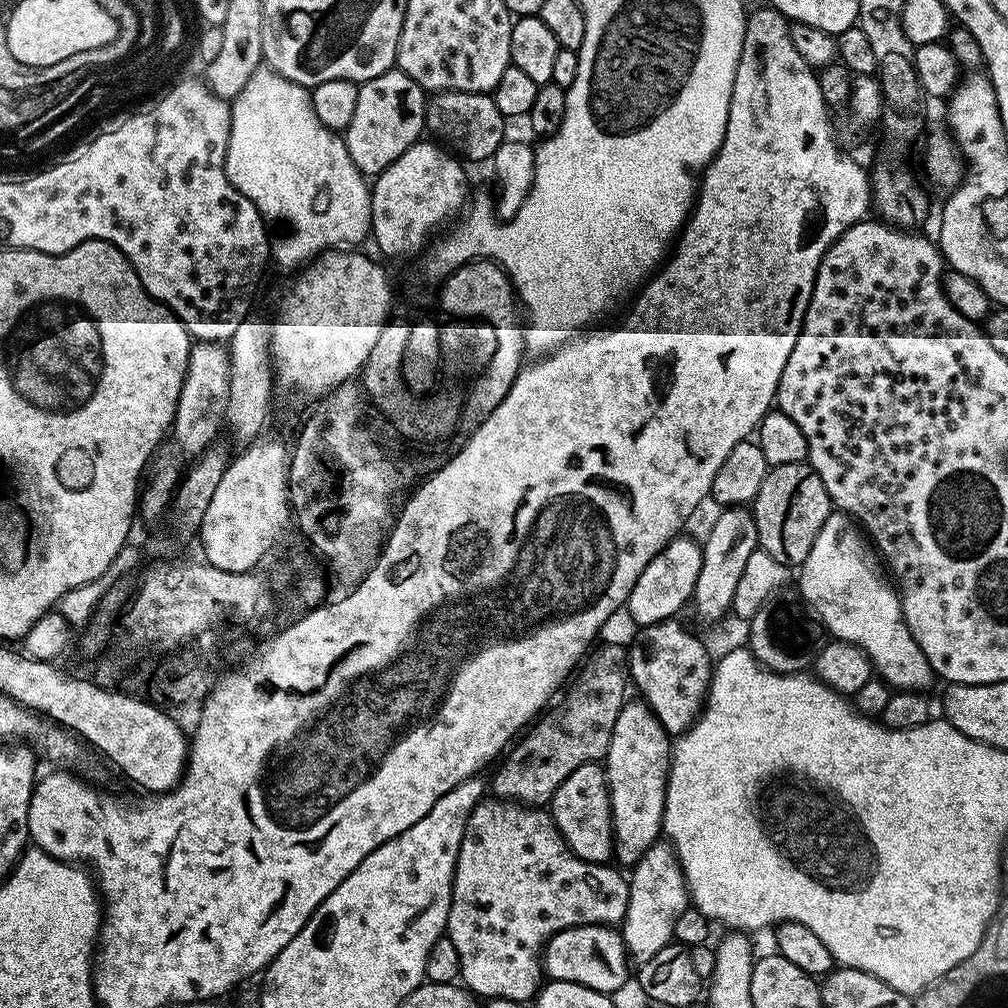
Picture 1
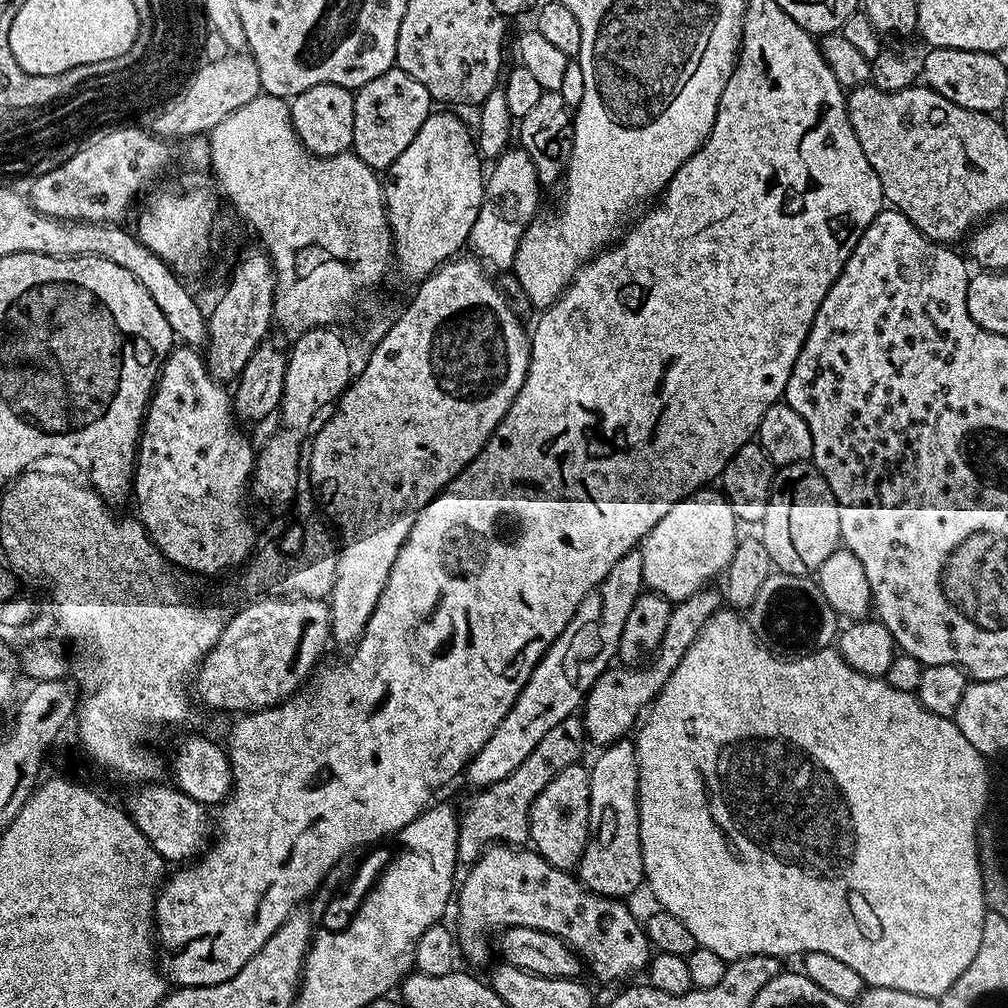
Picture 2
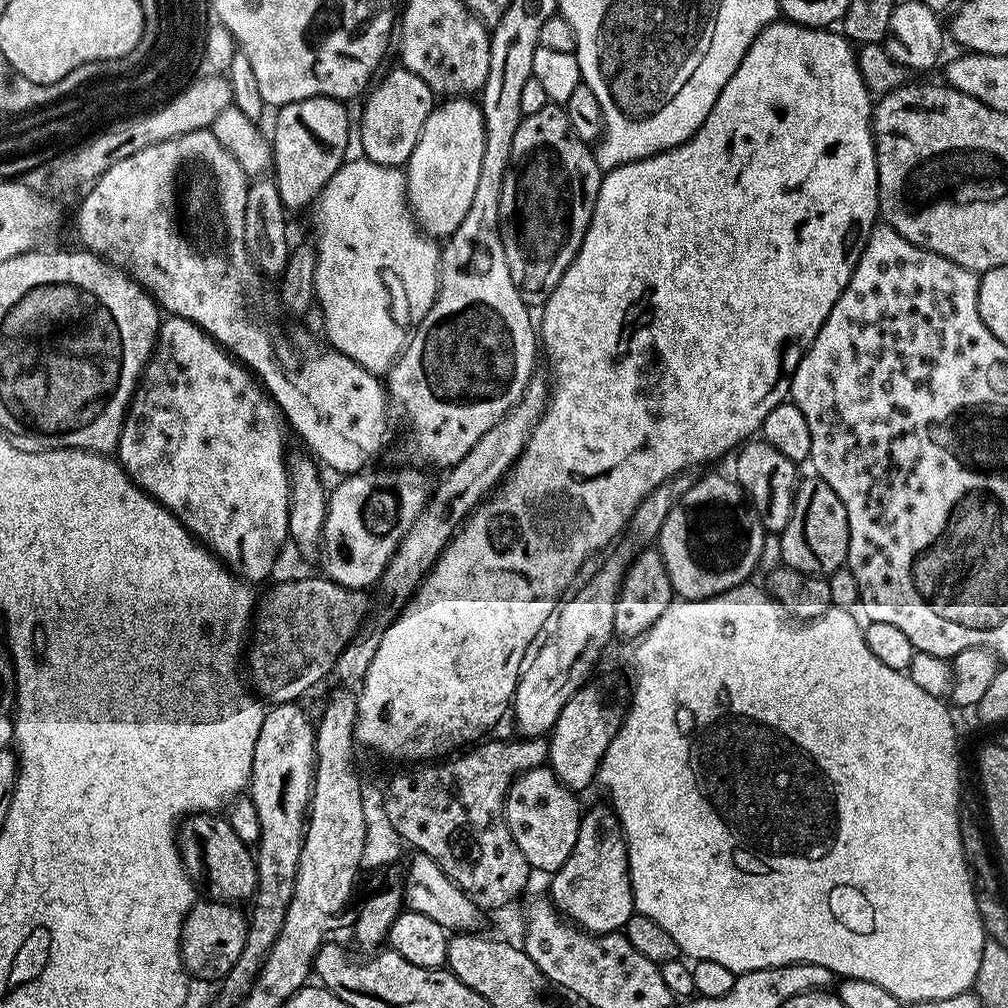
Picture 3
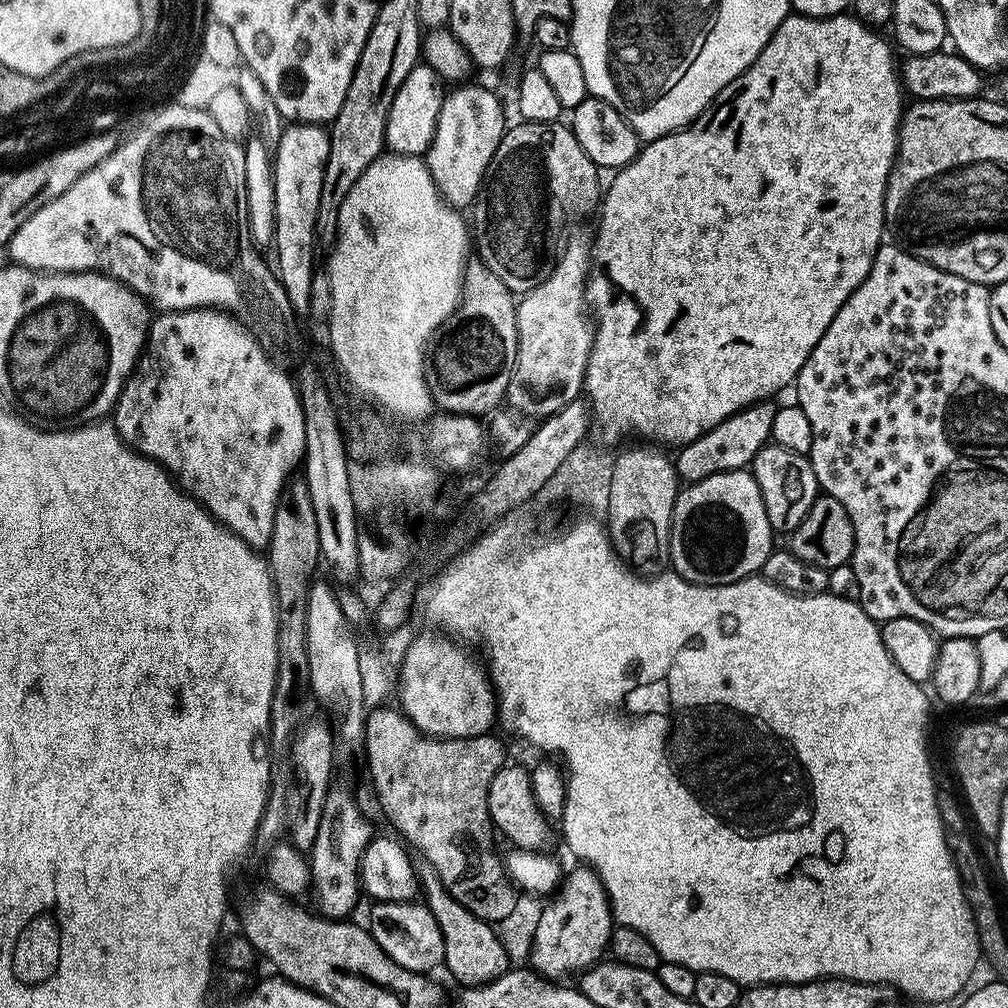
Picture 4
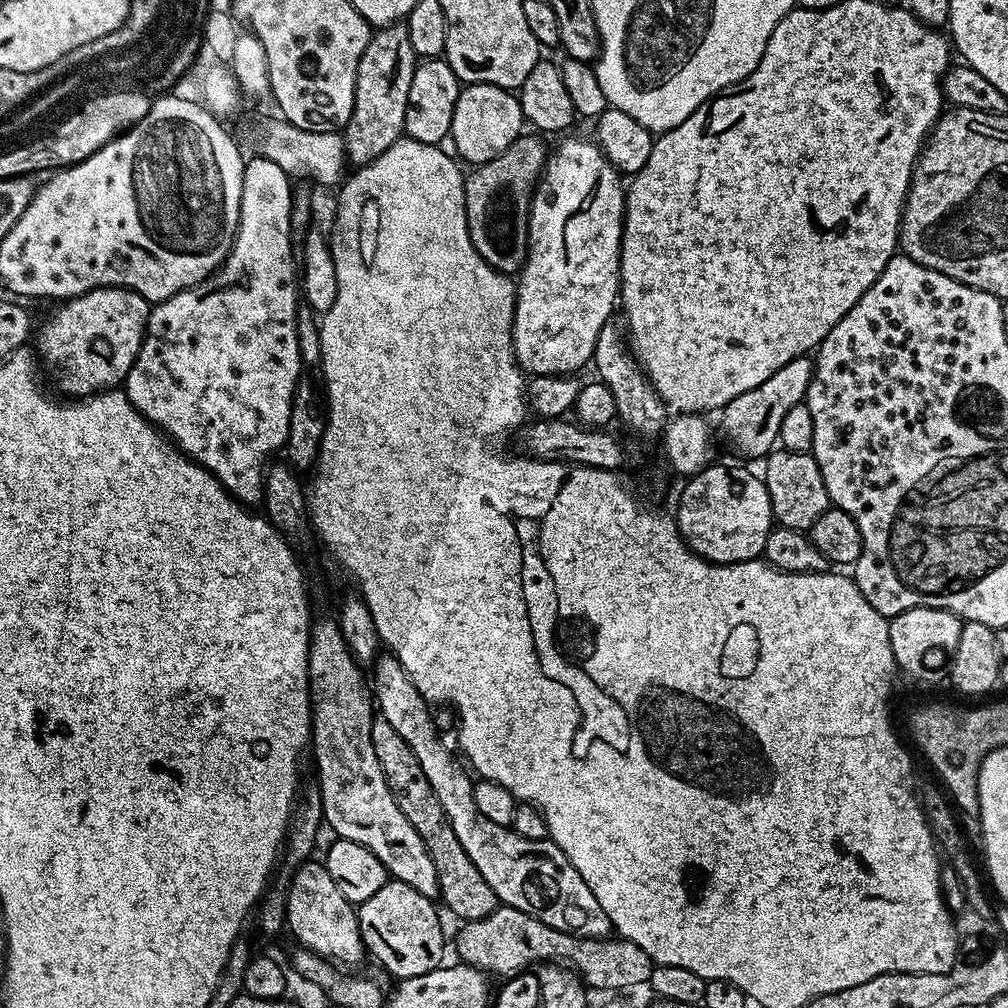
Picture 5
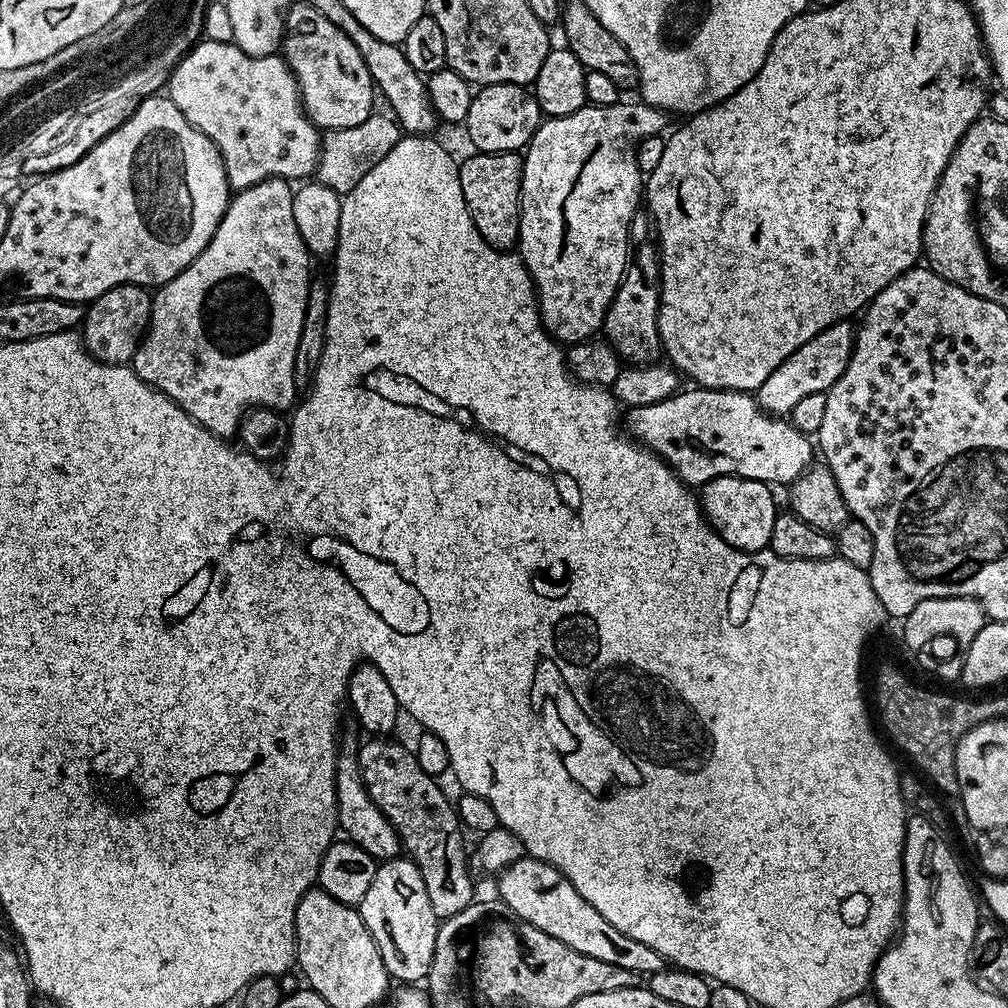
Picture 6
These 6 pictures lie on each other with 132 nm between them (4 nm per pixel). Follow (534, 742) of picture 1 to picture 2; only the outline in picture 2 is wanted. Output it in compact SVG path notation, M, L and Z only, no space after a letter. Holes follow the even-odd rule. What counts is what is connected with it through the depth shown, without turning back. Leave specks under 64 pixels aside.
M579 715L567 716L502 782L494 782L489 788L479 789L476 797L468 804L468 809L462 812L459 817L460 833L458 834L458 846L456 855L459 863L464 866L471 866L479 860L484 849L493 842L499 842L504 846L520 846L528 840L528 811L532 809L534 798L546 790L546 786L555 776L562 774L566 766L577 763L584 752L586 737L584 726Z

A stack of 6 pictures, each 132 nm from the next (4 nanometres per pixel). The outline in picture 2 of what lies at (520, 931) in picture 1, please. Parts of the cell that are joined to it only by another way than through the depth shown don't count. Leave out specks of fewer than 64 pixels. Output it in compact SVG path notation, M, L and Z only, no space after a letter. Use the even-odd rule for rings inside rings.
M489 846L484 849L484 852L480 856L479 860L475 864L471 865L467 869L468 877L464 880L464 885L459 885L458 895L454 900L454 912L456 908L456 920L460 923L460 932L458 928L458 948L464 956L472 964L484 964L488 960L488 948L490 952L490 940L487 940L484 935L488 932L488 924L493 924L496 930L503 930L505 928L514 928L516 926L526 926L527 928L533 928L534 930L542 930L543 932L549 932L554 934L558 938L562 938L564 943L569 945L573 952L580 957L581 961L592 971L592 976L596 979L596 982L600 984L614 984L623 981L623 976L632 976L635 972L643 973L647 969L648 961L650 959L650 945L648 942L648 934L643 923L640 924L636 921L636 916L627 908L625 901L620 898L613 898L610 896L600 896L597 892L592 892L589 888L585 888L580 883L579 879L571 871L558 868L553 864L546 862L544 858L538 855L534 850L527 850L520 846Z

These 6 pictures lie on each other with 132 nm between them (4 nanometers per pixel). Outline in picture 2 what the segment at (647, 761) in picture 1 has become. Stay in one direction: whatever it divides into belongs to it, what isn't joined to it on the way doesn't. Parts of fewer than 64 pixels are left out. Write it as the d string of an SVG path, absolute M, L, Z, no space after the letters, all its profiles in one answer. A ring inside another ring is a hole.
M625 738L609 744L590 764L590 826L586 850L578 865L578 879L600 896L628 898L645 883L640 841L640 795L636 745Z

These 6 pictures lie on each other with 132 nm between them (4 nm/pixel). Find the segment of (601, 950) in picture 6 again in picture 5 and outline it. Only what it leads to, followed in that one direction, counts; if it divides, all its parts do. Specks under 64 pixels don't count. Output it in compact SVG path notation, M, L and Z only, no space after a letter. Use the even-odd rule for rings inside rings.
M381 654L376 657L376 663L370 668L370 691L374 697L375 707L378 709L379 719L390 722L390 726L394 726L394 734L398 734L398 738L402 738L406 746L414 750L414 758L418 758L418 766L422 766L422 774L426 774L426 782L430 782L430 790L434 790L434 798L438 798L438 806L442 806L450 822L450 830L454 830L454 838L458 838L462 850L466 850L466 858L470 858L470 862L478 866L478 874L486 878L486 886L494 890L497 901L501 905L517 908L546 922L546 926L554 930L568 932L577 938L607 937L613 931L613 926L610 918L606 918L606 910L598 906L598 898L594 898L594 893L590 890L590 886L586 886L582 874L574 870L570 858L566 858L566 854L551 838L546 840L522 838L517 832L512 831L509 825L490 822L490 818L486 818L486 814L482 814L482 810L474 806L472 797L474 780L465 761L455 751L452 753L444 745L443 738L436 733L436 724L432 721L433 709L428 701L422 698L422 694L418 694L418 686L410 682L410 674L402 670L402 662L398 662L396 656Z

